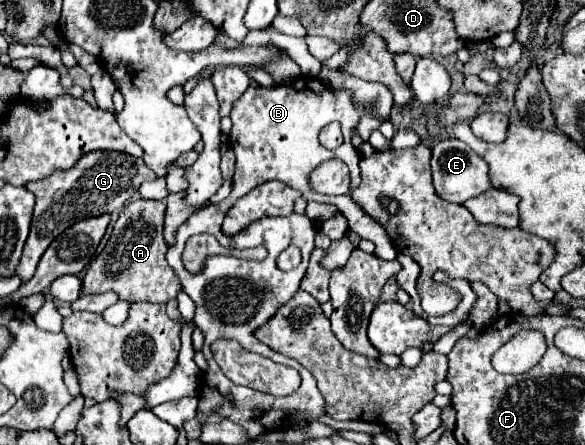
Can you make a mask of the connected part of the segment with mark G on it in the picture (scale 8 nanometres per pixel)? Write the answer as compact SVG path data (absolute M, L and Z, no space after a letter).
M94 150L84 154L84 158L80 158L80 162L72 166L72 170L56 170L48 178L30 182L26 190L30 190L36 196L36 206L32 216L32 230L26 240L24 254L16 274L24 282L28 282L36 272L40 256L46 252L46 248L58 234L62 234L68 226L72 226L78 220L110 214L116 208L122 208L144 180L154 178L156 174L152 174L152 170L140 158L114 150Z

